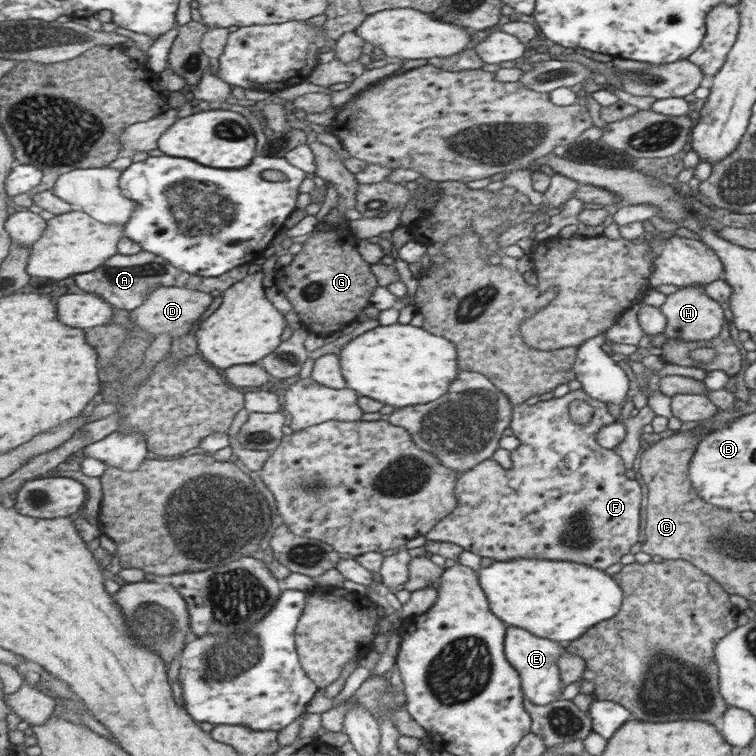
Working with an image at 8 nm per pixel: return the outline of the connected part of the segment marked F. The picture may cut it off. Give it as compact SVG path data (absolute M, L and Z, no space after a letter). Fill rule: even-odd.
M581 389L571 390L571 392L565 394L562 398L551 398L550 400L543 400L543 402L538 401L536 404L533 404L533 406L527 406L524 403L516 405L510 427L512 435L519 441L519 446L517 446L515 450L510 451L510 467L503 468L495 461L483 460L482 463L477 464L469 472L458 474L457 486L455 486L457 506L449 515L443 518L441 522L431 527L424 537L426 540L433 540L433 542L455 542L457 546L461 546L463 550L469 550L469 552L473 552L473 554L477 554L477 556L481 558L490 558L493 561L506 561L518 558L547 558L547 560L566 560L602 570L605 570L605 568L611 566L611 564L615 564L615 562L619 562L619 559L629 553L629 548L637 542L637 526L639 526L639 504L641 504L641 498L639 498L639 484L635 482L635 479L629 480L629 478L625 478L625 472L623 472L625 468L623 468L623 464L621 464L621 458L612 450L601 448L601 446L595 442L595 432L597 432L597 429L613 421L615 421L615 417L607 413L605 405L594 400L593 397L589 397ZM573 400L581 400L593 408L593 415L591 415L589 422L581 424L571 420L567 413L567 407L569 406L569 402ZM461 516L467 516L467 518L473 516L473 520L477 520L475 524L499 524L499 526L485 526L485 530L483 530L483 526L477 526L477 528L475 528L475 526L473 526L473 528L471 528L471 526L459 526L459 524L461 524L461 522L459 522Z

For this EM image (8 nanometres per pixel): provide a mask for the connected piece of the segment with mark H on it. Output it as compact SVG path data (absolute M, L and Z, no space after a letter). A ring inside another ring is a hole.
M701 284L695 286L681 286L675 292L668 294L659 307L666 319L663 335L667 340L681 340L682 342L707 341L715 339L723 324L723 310L718 302L711 300Z

